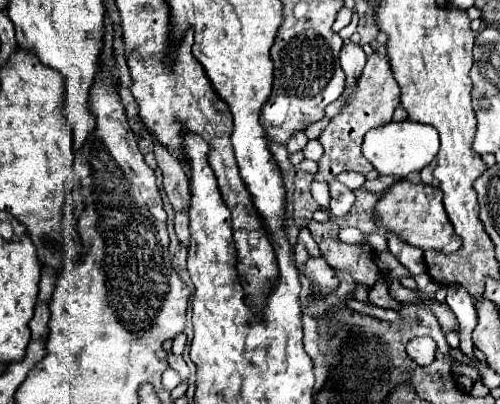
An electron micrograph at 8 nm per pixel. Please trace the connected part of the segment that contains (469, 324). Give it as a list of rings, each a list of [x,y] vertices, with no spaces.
[[[448,285],[448,295],[446,295],[446,303],[448,307],[456,313],[458,323],[460,323],[460,349],[462,353],[466,353],[468,357],[474,353],[474,343],[472,343],[472,331],[478,323],[478,313],[474,307],[472,297],[466,293],[466,289],[462,289],[462,285]]]

